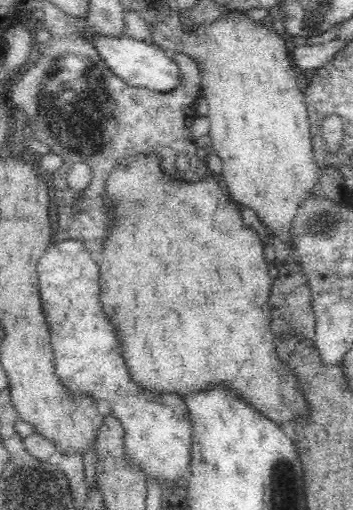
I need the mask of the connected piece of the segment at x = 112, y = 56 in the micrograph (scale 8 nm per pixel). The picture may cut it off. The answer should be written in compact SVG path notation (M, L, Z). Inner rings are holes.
M126 34L121 37L93 35L83 37L92 42L93 47L99 53L99 57L120 79L129 86L148 88L152 91L169 92L177 88L179 70L172 55L148 41L133 39Z

